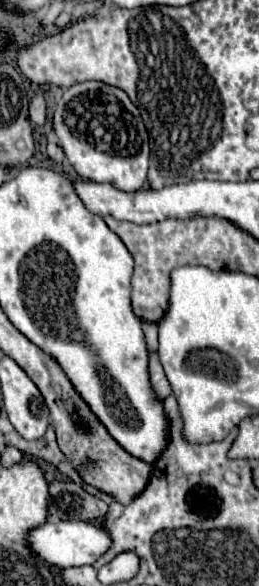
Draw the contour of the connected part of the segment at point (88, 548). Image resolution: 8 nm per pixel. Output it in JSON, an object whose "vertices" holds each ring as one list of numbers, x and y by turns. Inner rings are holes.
{"vertices":[[45,522,43,526,35,526,35,530,27,534,27,544,47,564,57,568,71,568,97,562,111,546,111,538,103,530,103,526,91,522]]}

